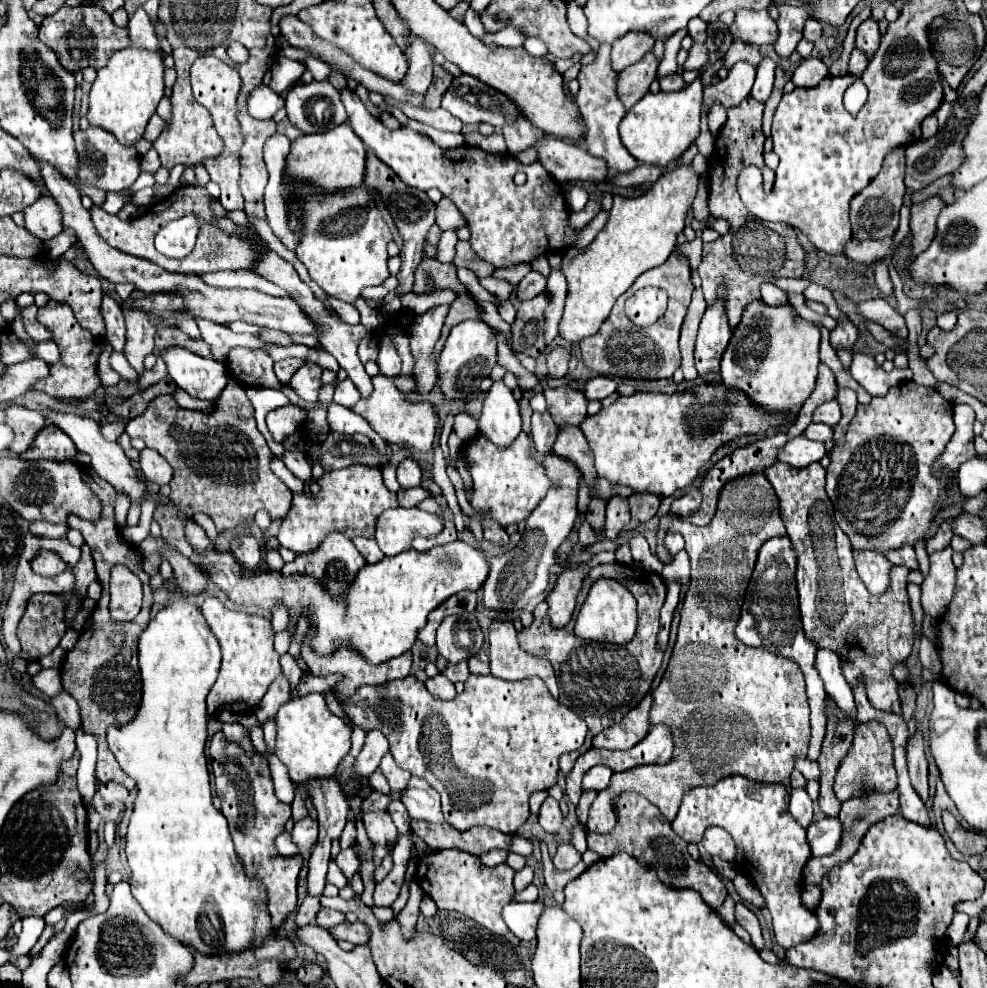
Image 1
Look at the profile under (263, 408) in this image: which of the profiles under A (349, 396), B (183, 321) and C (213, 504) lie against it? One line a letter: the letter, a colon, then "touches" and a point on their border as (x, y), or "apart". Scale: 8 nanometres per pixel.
A: apart
B: apart
C: touches (251, 404)

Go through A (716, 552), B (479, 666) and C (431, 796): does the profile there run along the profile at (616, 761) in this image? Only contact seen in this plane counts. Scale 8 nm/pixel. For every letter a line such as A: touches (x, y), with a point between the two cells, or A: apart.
A: touches (654, 763)
B: apart
C: apart

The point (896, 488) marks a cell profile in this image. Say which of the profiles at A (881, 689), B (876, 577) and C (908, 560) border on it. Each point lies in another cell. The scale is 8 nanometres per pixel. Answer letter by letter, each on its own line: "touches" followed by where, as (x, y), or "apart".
A: touches (834, 512)
B: touches (869, 549)
C: touches (897, 547)

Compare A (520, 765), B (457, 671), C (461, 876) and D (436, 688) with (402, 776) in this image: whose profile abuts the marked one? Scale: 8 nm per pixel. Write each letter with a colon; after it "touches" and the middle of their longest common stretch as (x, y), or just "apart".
A: touches (397, 765)
B: apart
C: apart
D: apart

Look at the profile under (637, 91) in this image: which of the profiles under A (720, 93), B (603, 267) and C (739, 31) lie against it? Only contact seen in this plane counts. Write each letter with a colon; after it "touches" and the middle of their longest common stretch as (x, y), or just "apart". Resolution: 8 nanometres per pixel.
A: apart
B: apart
C: apart

